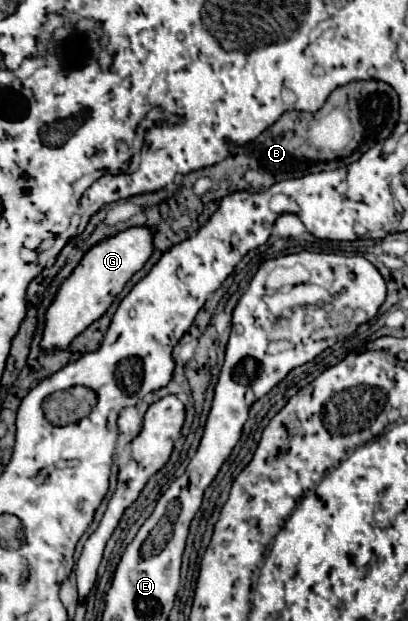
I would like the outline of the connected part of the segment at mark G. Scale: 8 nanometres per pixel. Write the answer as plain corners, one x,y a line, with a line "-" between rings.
148,226
126,228
94,244
82,256
72,274
60,284
52,304
48,306
40,348
44,352
66,350
80,332
84,332
92,322
96,322
108,310
114,298
124,290
126,282
148,262
152,252
154,252
154,228

